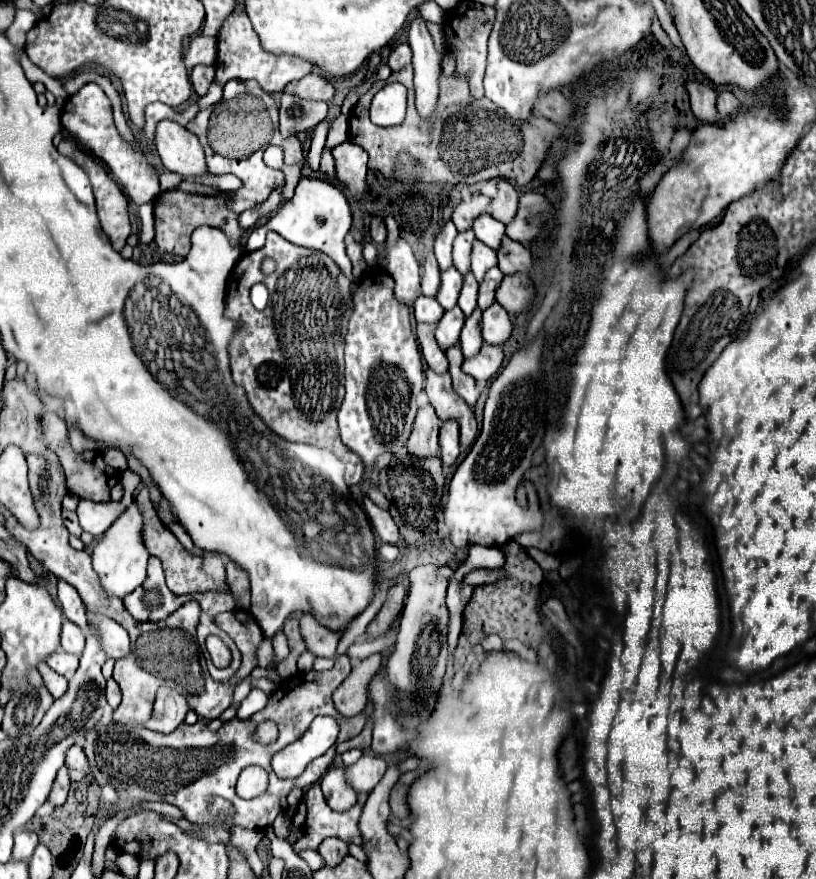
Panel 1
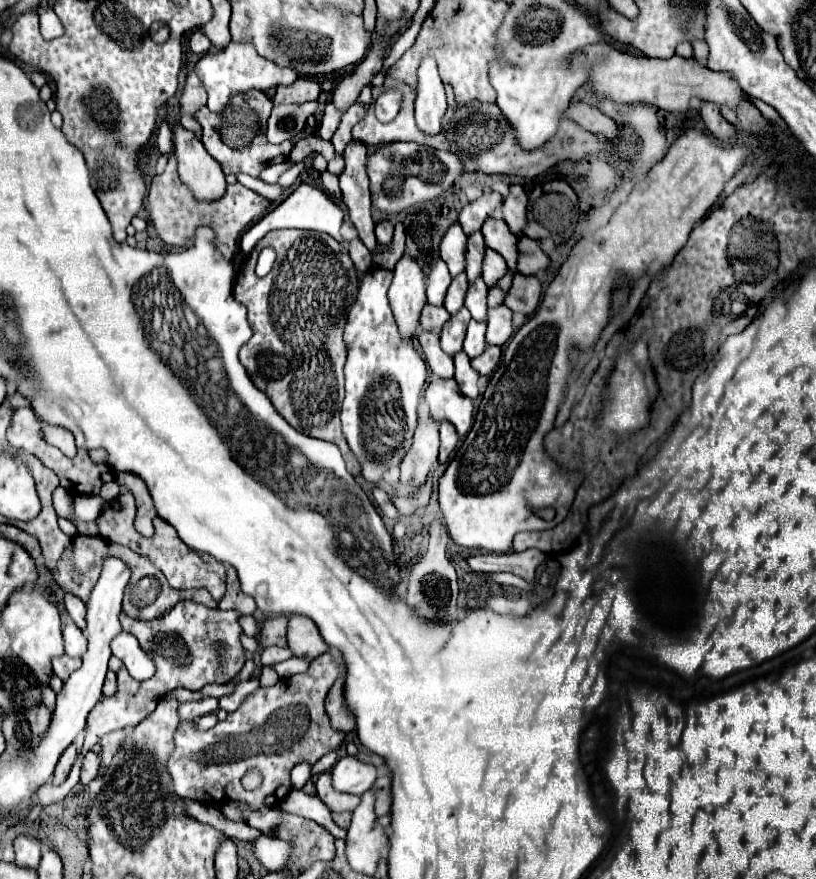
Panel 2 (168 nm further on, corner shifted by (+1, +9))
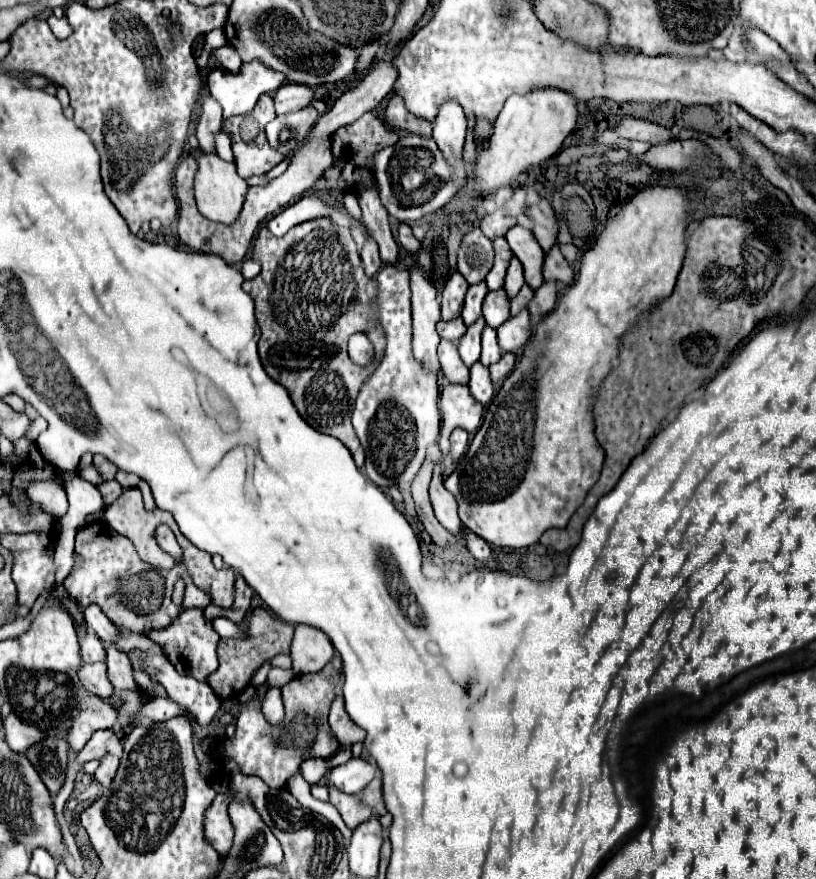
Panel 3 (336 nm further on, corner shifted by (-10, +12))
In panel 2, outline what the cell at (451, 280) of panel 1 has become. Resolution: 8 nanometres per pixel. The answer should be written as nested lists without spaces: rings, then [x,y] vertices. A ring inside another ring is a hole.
[[[465,272],[457,274],[457,278],[453,278],[449,290],[447,290],[447,296],[445,296],[445,302],[443,306],[447,308],[449,314],[455,314],[461,306],[463,306],[463,300],[465,300],[465,292],[467,292],[467,278],[465,278]]]

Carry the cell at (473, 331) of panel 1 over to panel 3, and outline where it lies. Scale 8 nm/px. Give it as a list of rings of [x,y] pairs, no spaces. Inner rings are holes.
[[[484,327],[484,333],[482,333],[482,357],[480,357],[480,363],[484,367],[490,367],[492,363],[500,361],[500,347],[498,347],[498,339],[496,339],[496,331],[492,327]]]

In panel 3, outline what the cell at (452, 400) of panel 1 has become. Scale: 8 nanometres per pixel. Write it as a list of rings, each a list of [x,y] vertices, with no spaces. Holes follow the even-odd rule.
[[[446,385],[440,397],[440,411],[442,411],[440,449],[446,455],[450,433],[456,427],[468,433],[476,433],[482,423],[484,407],[470,395],[470,389],[466,385]]]

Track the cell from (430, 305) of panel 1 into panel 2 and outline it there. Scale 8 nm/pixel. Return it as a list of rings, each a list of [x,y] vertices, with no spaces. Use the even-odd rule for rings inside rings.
[[[425,304],[421,310],[421,328],[423,330],[441,330],[441,326],[449,320],[449,312],[443,306]]]

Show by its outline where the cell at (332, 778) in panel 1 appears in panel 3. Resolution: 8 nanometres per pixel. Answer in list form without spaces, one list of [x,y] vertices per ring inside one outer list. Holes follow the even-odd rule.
[[[332,785],[328,789],[330,789],[330,803],[340,811],[348,829],[356,829],[360,823],[364,823],[366,819],[372,817],[372,815],[368,815],[370,809],[366,805],[362,805],[356,795],[342,793]]]

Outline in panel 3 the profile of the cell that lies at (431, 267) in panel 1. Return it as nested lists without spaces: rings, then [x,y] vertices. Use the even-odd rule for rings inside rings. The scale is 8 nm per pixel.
[[[458,271],[446,281],[446,287],[444,287],[444,293],[442,293],[442,319],[444,321],[460,315],[468,287],[470,287],[468,281]]]

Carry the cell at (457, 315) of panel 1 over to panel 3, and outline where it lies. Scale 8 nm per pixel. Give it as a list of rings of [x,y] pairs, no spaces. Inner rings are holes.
[[[478,319],[474,325],[468,327],[466,335],[460,339],[458,343],[458,351],[460,351],[460,357],[462,361],[472,367],[478,359],[480,359],[480,335],[482,335],[482,329],[484,329],[484,319]]]

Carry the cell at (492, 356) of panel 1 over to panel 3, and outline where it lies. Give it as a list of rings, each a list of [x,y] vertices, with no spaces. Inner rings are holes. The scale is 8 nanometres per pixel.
[[[504,353],[502,359],[490,367],[490,377],[492,377],[492,381],[498,383],[498,381],[506,379],[506,377],[510,375],[510,371],[514,369],[514,363],[516,363],[516,355],[514,355],[514,353]]]

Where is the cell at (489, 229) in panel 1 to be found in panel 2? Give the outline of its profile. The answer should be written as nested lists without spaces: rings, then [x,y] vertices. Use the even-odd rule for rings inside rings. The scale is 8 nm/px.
[[[487,218],[483,228],[481,228],[483,236],[485,236],[485,244],[499,252],[505,260],[507,266],[515,272],[515,264],[517,264],[517,236],[509,230],[509,226],[505,226],[503,220],[499,218]]]

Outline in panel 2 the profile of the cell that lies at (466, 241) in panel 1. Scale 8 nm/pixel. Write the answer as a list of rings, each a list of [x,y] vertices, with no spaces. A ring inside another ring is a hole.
[[[479,230],[469,234],[467,252],[465,252],[465,274],[467,274],[469,282],[473,282],[473,278],[477,278],[477,274],[481,274],[481,260],[483,260],[485,248],[487,246],[485,246],[483,234]]]

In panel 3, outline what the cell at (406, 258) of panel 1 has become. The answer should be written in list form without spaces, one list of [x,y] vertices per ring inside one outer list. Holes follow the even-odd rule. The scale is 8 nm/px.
[[[412,271],[412,317],[414,317],[414,357],[426,371],[438,373],[440,363],[436,347],[440,337],[436,323],[440,321],[440,303],[436,299],[434,285],[418,271]]]

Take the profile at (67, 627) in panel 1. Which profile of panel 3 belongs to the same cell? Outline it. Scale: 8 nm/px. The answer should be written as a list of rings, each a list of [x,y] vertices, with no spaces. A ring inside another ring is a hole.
[[[88,633],[86,637],[82,637],[80,641],[80,655],[84,659],[84,663],[98,663],[98,661],[106,661],[106,651],[102,647],[102,641],[94,635],[94,633]]]

